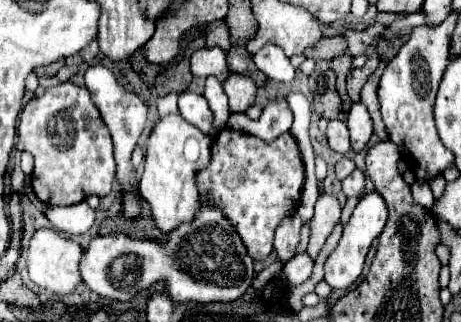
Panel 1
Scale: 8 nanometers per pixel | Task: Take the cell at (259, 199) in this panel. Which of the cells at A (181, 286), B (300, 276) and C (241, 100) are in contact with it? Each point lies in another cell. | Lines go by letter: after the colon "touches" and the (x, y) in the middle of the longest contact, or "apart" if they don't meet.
A: touches (231, 224)
B: apart
C: apart

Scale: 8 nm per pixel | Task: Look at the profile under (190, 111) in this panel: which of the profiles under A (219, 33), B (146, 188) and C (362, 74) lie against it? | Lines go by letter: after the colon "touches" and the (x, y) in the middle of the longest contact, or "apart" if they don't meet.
A: apart
B: touches (195, 126)
C: apart

